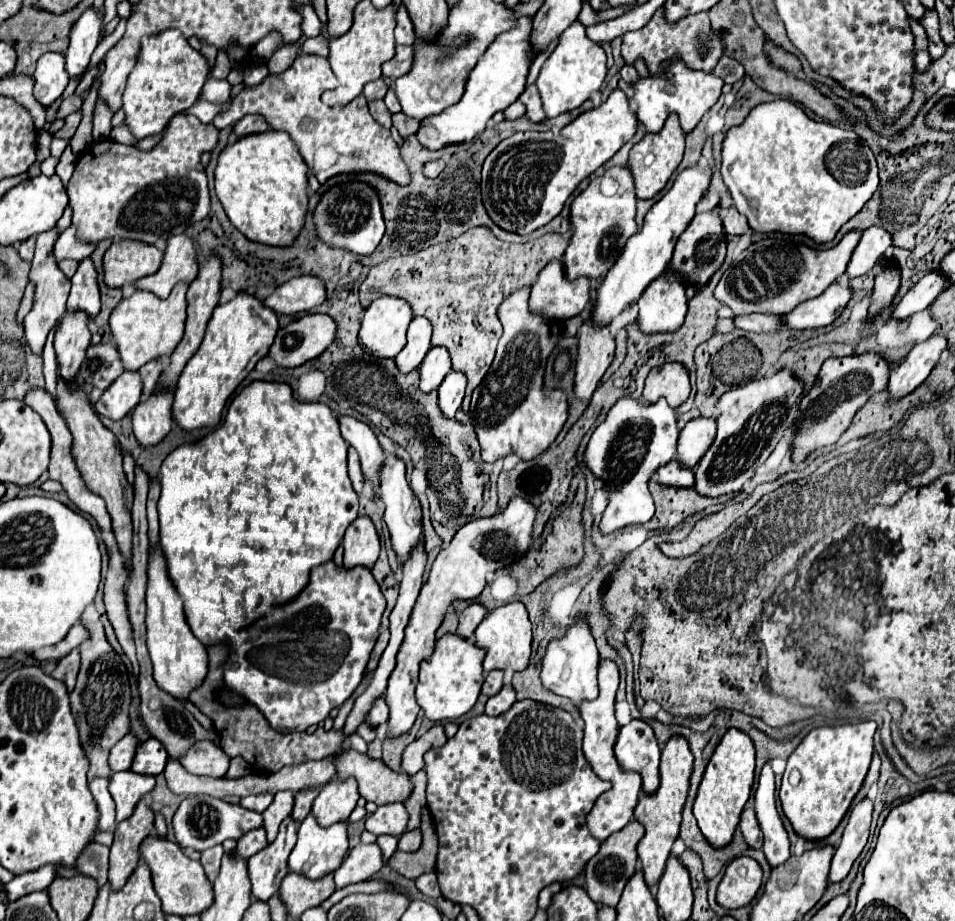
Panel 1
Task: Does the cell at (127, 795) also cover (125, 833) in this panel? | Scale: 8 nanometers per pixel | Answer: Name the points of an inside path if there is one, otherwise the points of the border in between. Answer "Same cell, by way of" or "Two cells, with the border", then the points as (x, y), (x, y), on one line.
Two cells, with the border (117, 823), (121, 823), (122, 821), (124, 821), (124, 819), (129, 819), (134, 814), (134, 809), (136, 808), (136, 805), (141, 800), (143, 800)

